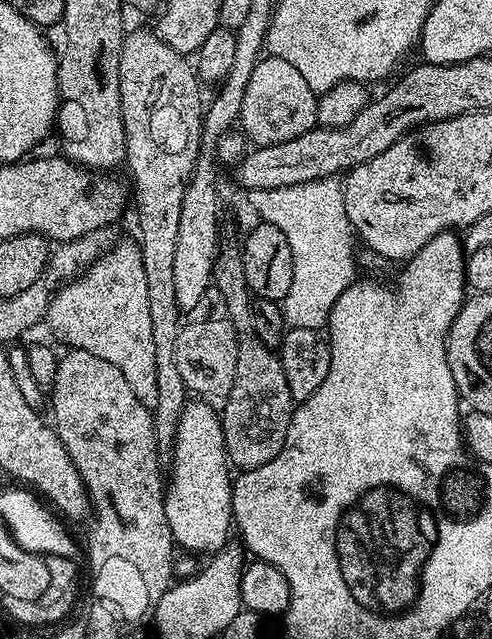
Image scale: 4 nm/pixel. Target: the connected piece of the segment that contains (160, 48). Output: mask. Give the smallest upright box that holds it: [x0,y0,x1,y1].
[119,29,203,451]

